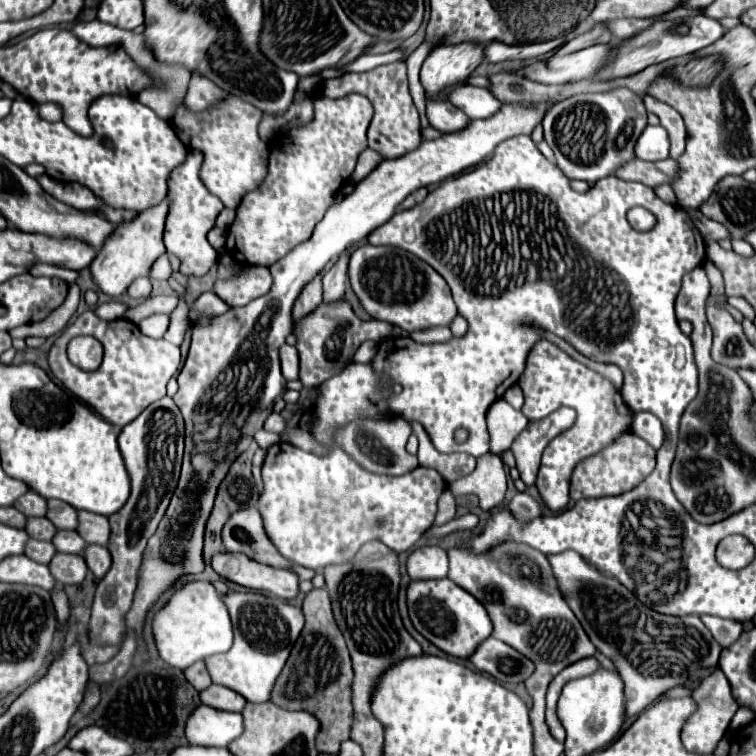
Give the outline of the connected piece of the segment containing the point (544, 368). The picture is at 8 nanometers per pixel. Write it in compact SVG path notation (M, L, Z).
M536 341L532 351L528 353L526 367L518 379L518 385L524 391L524 407L522 413L530 421L538 421L548 417L552 411L560 407L570 407L576 411L576 421L570 429L554 437L542 455L542 467L538 473L538 493L542 503L550 511L562 511L568 505L568 489L570 489L570 475L578 461L600 453L608 443L616 441L620 433L630 431L632 425L632 411L624 405L620 389L616 389L608 379L602 375L586 369L582 363L568 357L562 349L558 349L550 341Z

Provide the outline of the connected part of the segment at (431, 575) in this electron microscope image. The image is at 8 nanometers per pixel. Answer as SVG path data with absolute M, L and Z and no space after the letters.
M424 545L410 553L406 561L410 579L442 579L448 575L448 555L438 545Z

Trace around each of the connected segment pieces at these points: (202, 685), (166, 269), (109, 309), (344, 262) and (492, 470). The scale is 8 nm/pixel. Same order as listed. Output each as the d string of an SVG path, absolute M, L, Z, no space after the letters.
M196 661L194 665L190 665L188 669L184 669L184 677L188 679L188 683L192 685L192 687L196 687L198 691L202 691L202 689L208 689L210 687L210 675L208 675L208 671L206 671L206 667L204 667L204 663L202 661Z
M166 255L158 257L150 269L150 279L168 279L172 275L172 269L170 269L170 263L166 259Z
M110 301L110 303L98 305L96 313L100 319L120 319L126 313L126 309L128 309L128 305L120 303L120 301Z
M346 249L338 261L324 273L324 301L336 301L344 297L344 287L348 279L348 259L350 251Z
M492 453L482 455L474 473L456 481L456 489L462 489L464 493L476 493L484 511L502 505L506 499L506 475L502 471L502 459Z

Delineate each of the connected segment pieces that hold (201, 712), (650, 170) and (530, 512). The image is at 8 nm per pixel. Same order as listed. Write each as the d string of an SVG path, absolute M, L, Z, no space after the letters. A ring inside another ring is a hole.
M198 705L186 723L186 739L190 745L226 747L242 733L242 715L218 711L208 705Z
M632 159L624 163L622 167L618 167L614 175L624 181L638 181L648 187L656 187L662 183L670 183L676 177L676 171L678 167L674 159L664 159L664 161L654 161L654 163Z
M514 495L506 507L514 511L520 521L530 521L540 515L540 503L534 501L530 495Z

